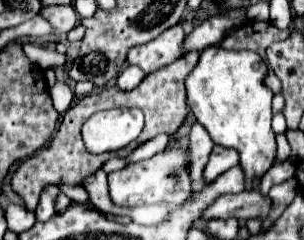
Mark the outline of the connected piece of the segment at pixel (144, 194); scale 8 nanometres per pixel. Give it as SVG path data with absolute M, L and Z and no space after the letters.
M167 149L163 153L157 153L151 159L145 159L143 163L131 163L129 167L109 173L109 195L111 201L119 207L141 207L141 205L153 205L153 203L171 203L179 205L183 199L191 195L191 179L185 169L187 157L181 149Z

